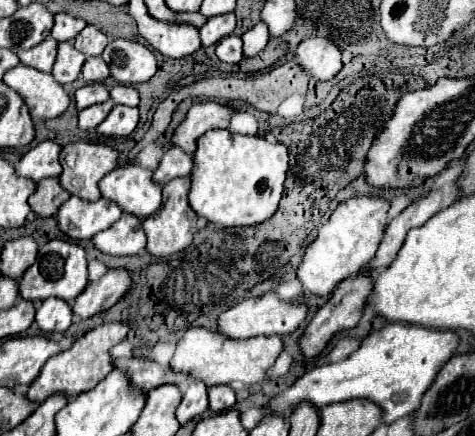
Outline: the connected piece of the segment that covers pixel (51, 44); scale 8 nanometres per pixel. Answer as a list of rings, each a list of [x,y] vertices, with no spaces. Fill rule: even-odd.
[[[46,37],[40,45],[36,45],[32,49],[26,49],[26,51],[20,51],[18,53],[20,63],[24,63],[28,67],[34,67],[38,71],[50,73],[54,61],[56,61],[56,47],[58,47],[58,43],[52,37]]]

